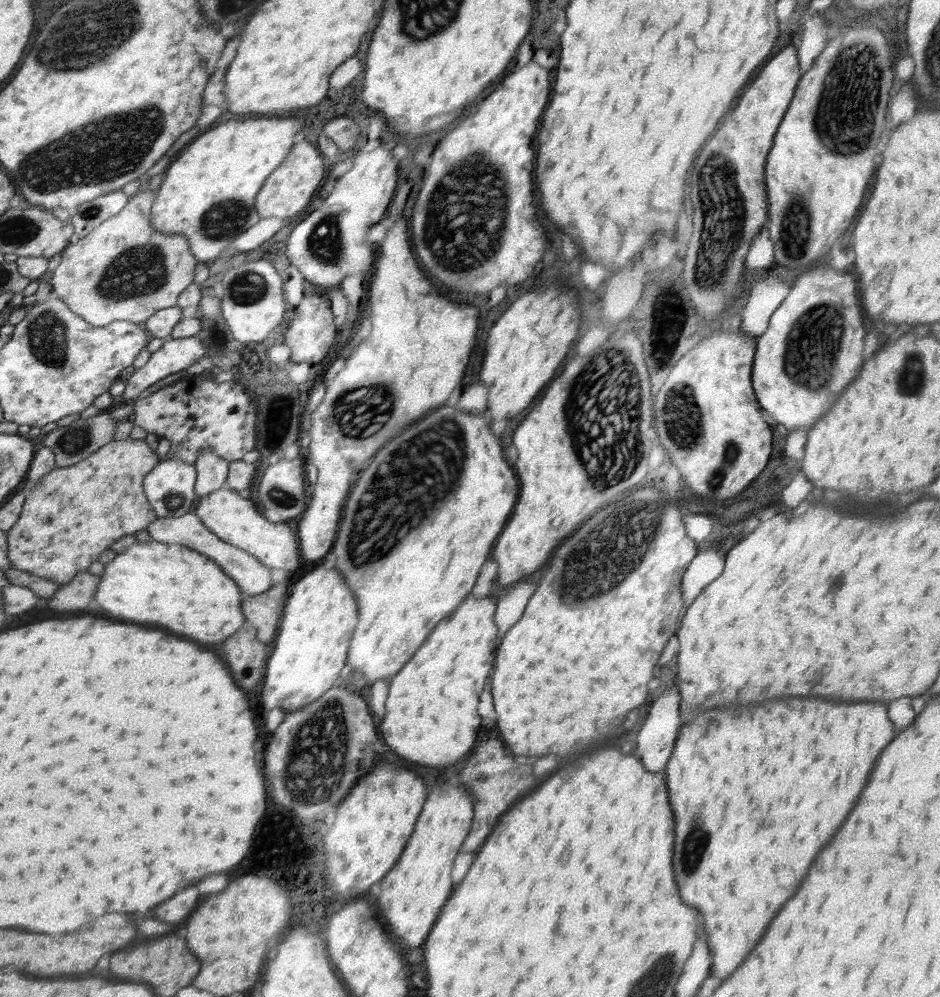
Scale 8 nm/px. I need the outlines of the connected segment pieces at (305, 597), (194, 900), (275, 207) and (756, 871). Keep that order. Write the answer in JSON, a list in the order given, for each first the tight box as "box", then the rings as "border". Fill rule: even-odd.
[{"box":[260,564,358,713],"border":[[[324,564],[308,572],[304,578],[298,578],[294,590],[290,590],[286,606],[280,621],[280,628],[271,644],[271,653],[267,660],[265,677],[262,683],[260,704],[266,712],[273,708],[282,708],[290,713],[302,706],[308,706],[320,698],[332,687],[346,665],[350,639],[353,637],[358,622],[357,599],[353,591],[344,584],[344,578],[336,570],[326,570]]]},{"box":[152,884,200,924],"border":[[[196,884],[196,886],[190,886],[182,892],[178,892],[172,898],[164,900],[162,904],[158,904],[152,910],[152,918],[162,920],[162,922],[170,922],[170,924],[180,922],[190,912],[194,912],[194,908],[198,906],[198,900],[200,900],[200,890],[198,890],[198,884]]]},{"box":[257,138,324,218],"border":[[[299,138],[286,155],[282,165],[266,179],[261,192],[257,194],[258,214],[262,218],[275,216],[278,218],[290,218],[304,210],[307,205],[318,195],[320,180],[324,178],[324,160],[318,149],[310,142]]]},{"box":[665,698,895,981],"border":[[[806,698],[806,700],[776,700],[762,704],[760,710],[768,710],[764,714],[756,710],[710,710],[702,712],[687,722],[685,726],[680,727],[679,735],[675,742],[670,760],[665,768],[667,776],[667,789],[669,794],[669,803],[674,813],[676,822],[676,840],[674,840],[674,880],[678,884],[680,896],[688,906],[694,906],[700,910],[704,916],[704,930],[708,932],[708,948],[712,952],[711,972],[712,976],[726,981],[728,976],[732,975],[736,968],[745,962],[749,952],[763,937],[768,925],[773,921],[776,912],[782,908],[782,904],[792,898],[808,874],[808,868],[814,860],[814,856],[830,842],[830,838],[836,834],[836,830],[842,826],[850,810],[856,806],[856,800],[860,792],[866,786],[866,778],[870,776],[870,770],[874,768],[874,762],[877,761],[879,754],[885,746],[895,737],[895,730],[892,721],[887,715],[888,706],[886,704],[846,704],[846,702],[830,702],[830,700],[818,700],[818,698]],[[756,722],[766,722],[768,726],[774,728],[756,728],[760,724]]]}]

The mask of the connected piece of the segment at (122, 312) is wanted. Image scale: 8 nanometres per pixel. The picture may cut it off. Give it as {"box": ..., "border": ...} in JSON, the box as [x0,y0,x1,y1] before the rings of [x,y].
{"box":[46,188,197,327],"border":[[[148,188],[146,192],[138,191],[130,196],[129,204],[116,217],[102,222],[78,242],[68,244],[62,251],[60,264],[46,276],[53,286],[52,296],[62,299],[69,305],[69,310],[80,314],[86,322],[103,327],[114,321],[148,321],[160,310],[176,305],[177,296],[192,284],[197,258],[190,252],[186,235],[166,235],[154,230],[150,213],[157,191]]]}

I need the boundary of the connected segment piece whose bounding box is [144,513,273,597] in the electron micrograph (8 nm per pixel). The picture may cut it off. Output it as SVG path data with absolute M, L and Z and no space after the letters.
M186 513L185 517L180 518L158 517L152 525L146 528L144 536L152 541L168 544L176 543L199 551L202 555L217 562L221 569L237 582L244 597L265 593L265 590L273 585L272 577L270 577L270 567L264 566L260 560L249 554L249 552L218 538L218 535L215 535L194 513Z

